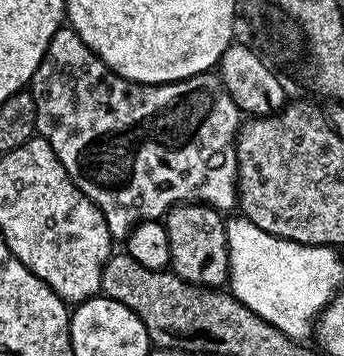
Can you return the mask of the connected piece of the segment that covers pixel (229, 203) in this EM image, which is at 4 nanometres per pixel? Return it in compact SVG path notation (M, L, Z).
M63 27L58 29L56 35L52 37L52 43L48 45L48 51L44 55L40 67L36 67L34 78L30 80L28 92L34 97L36 103L37 136L43 137L52 147L52 151L56 151L56 159L60 159L64 171L68 171L72 183L76 183L76 187L81 193L105 215L111 238L129 238L130 234L145 221L157 221L165 218L175 205L187 203L211 205L213 209L219 211L227 211L226 209L235 208L238 205L238 146L236 142L240 128L240 120L238 121L240 110L232 99L232 95L228 95L228 91L217 72L198 73L183 81L169 81L163 85L145 85L139 81L129 81L127 77L112 72L88 48L84 39L80 39L76 30Z

